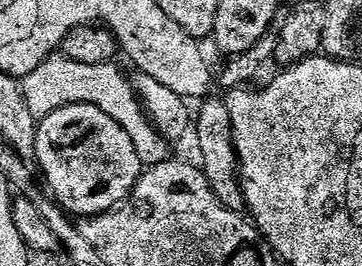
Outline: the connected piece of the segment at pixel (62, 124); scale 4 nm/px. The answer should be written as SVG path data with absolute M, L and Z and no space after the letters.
M69 104L41 117L33 155L46 175L45 187L54 191L53 199L71 217L93 218L114 211L133 193L144 171L132 138L91 104Z

